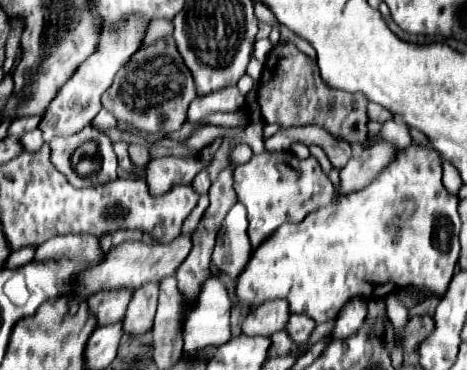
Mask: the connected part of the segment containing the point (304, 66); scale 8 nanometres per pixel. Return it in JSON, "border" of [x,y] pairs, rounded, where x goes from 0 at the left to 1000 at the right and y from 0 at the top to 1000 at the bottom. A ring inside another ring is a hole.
{"border":[[[597,116],[593,132],[576,149],[567,192],[555,219],[555,289],[567,332],[593,332],[606,349],[632,338],[687,338],[722,376],[730,376],[730,354],[747,354],[747,365],[782,359],[786,370],[786,262],[773,251],[739,251],[700,235],[683,203],[679,165],[662,159],[623,116]]]}

